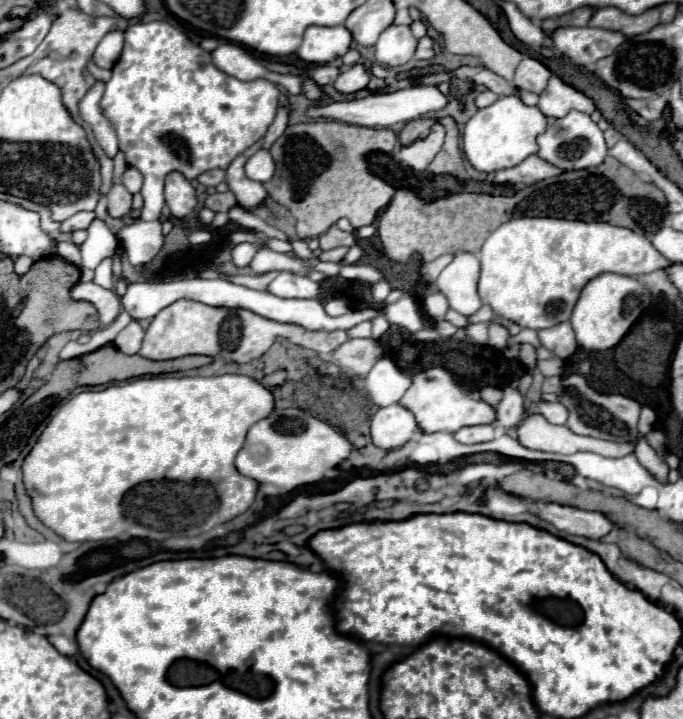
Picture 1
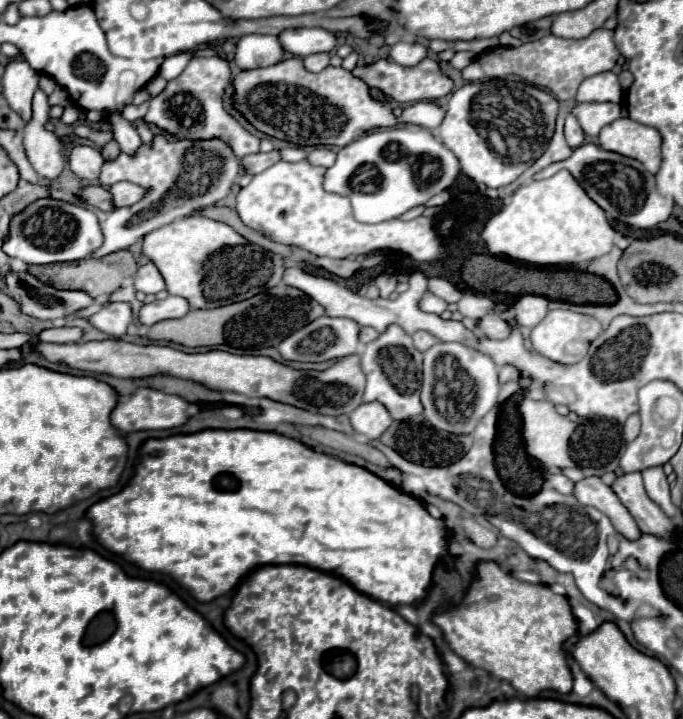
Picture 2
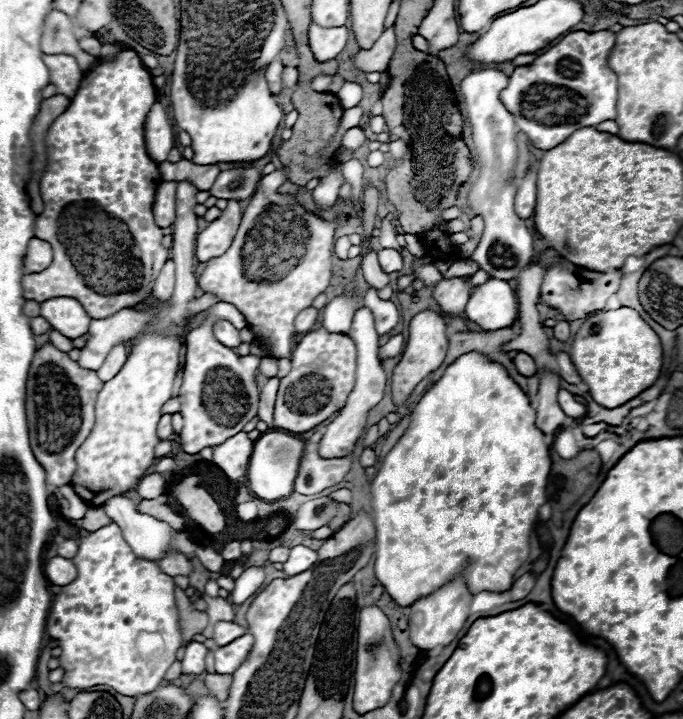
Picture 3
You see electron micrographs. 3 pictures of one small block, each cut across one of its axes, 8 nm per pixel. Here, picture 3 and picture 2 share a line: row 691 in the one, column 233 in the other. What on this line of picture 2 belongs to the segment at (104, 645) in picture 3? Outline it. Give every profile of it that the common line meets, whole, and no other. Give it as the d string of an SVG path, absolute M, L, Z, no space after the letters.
M192 58L186 70L170 80L166 88L150 98L148 114L144 116L146 124L158 126L162 132L174 136L176 140L224 140L234 156L244 158L246 154L254 154L260 148L260 140L250 134L234 116L224 110L224 94L232 88L232 72L226 58Z

